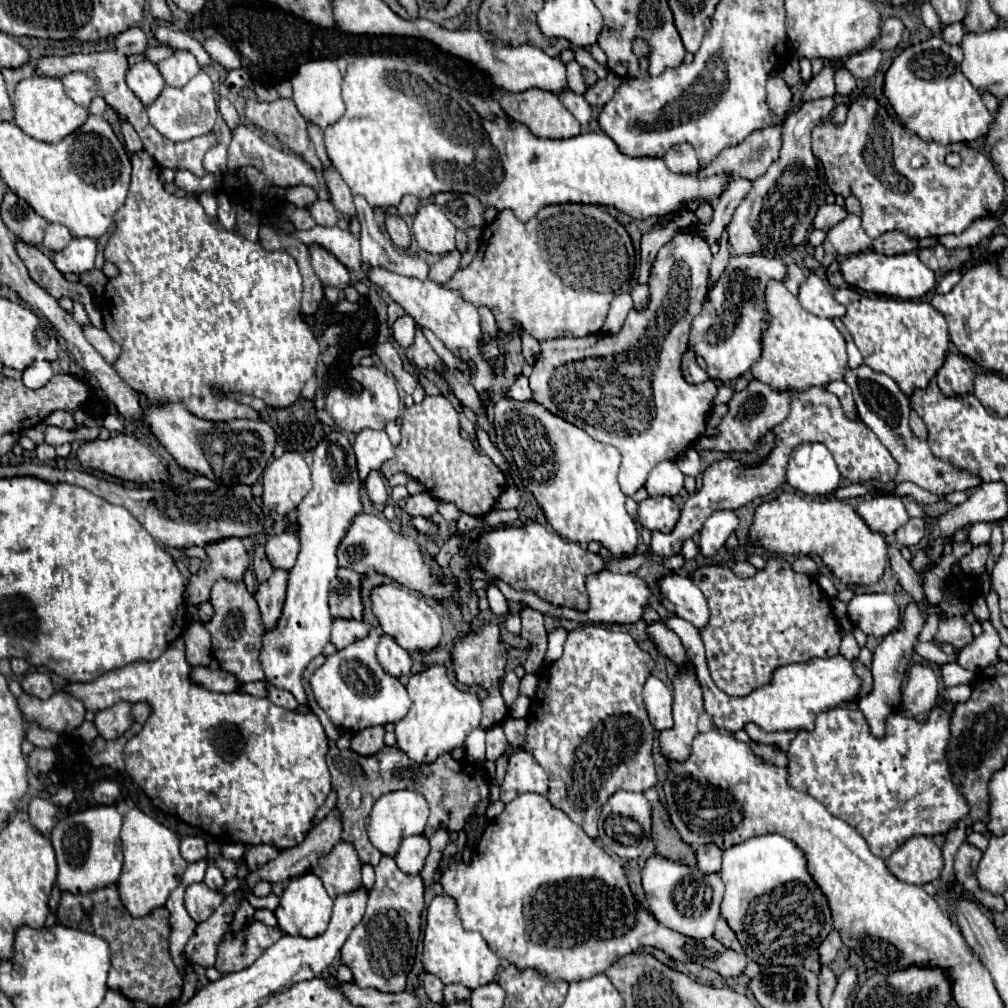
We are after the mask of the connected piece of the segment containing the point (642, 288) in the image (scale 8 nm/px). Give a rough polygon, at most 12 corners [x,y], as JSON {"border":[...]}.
{"border":[[639,284],[631,290],[633,306],[643,310],[649,304],[649,286]]}

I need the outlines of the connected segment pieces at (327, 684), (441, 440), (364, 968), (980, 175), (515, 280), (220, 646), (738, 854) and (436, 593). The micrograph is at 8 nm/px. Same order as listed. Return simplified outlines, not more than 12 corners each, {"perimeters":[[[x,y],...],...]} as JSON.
{"perimeters":[[[381,626],[309,680],[339,728],[397,724],[411,706],[383,672]],[[445,396],[405,408],[397,454],[381,466],[419,480],[471,516],[507,478],[461,434]],[[375,866],[341,948],[359,988],[405,990],[419,944],[421,874]],[[875,98],[813,130],[869,238],[961,234],[995,216],[993,162],[925,142]],[[603,206],[503,210],[449,282],[505,334],[589,336],[635,250]],[[217,580],[209,602],[221,670],[265,682],[257,602],[245,582]],[[779,834],[723,850],[721,916],[747,958],[801,964],[827,898]],[[359,514],[339,566],[383,574],[437,602],[459,592],[409,534]]]}

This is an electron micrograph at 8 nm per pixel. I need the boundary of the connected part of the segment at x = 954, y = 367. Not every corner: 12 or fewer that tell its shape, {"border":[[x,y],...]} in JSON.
{"border":[[947,354],[937,372],[945,396],[973,392],[973,370],[963,356]]}

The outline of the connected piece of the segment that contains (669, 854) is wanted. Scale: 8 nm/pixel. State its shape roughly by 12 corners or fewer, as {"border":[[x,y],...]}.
{"border":[[653,806],[657,856],[695,866],[695,852],[673,830],[667,810]]}

